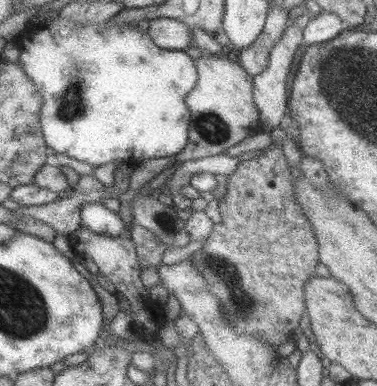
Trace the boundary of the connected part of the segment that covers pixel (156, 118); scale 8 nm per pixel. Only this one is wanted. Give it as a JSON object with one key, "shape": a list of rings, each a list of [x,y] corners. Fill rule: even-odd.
{"shape":[[[57,17],[46,22],[44,28],[36,32],[29,32],[27,36],[21,38],[21,56],[17,64],[25,72],[26,76],[29,76],[31,82],[35,84],[39,94],[41,94],[43,105],[41,105],[39,116],[42,122],[42,134],[44,135],[46,146],[55,150],[57,156],[70,157],[74,160],[92,164],[94,167],[107,164],[107,162],[115,162],[115,160],[134,166],[145,160],[145,158],[161,158],[181,153],[183,148],[187,146],[187,142],[189,142],[191,112],[185,103],[185,98],[190,91],[193,91],[198,82],[199,73],[197,73],[194,58],[182,50],[159,48],[153,42],[144,25],[131,25],[127,22],[125,24],[110,24],[110,20],[99,24],[80,24],[73,20]]]}

